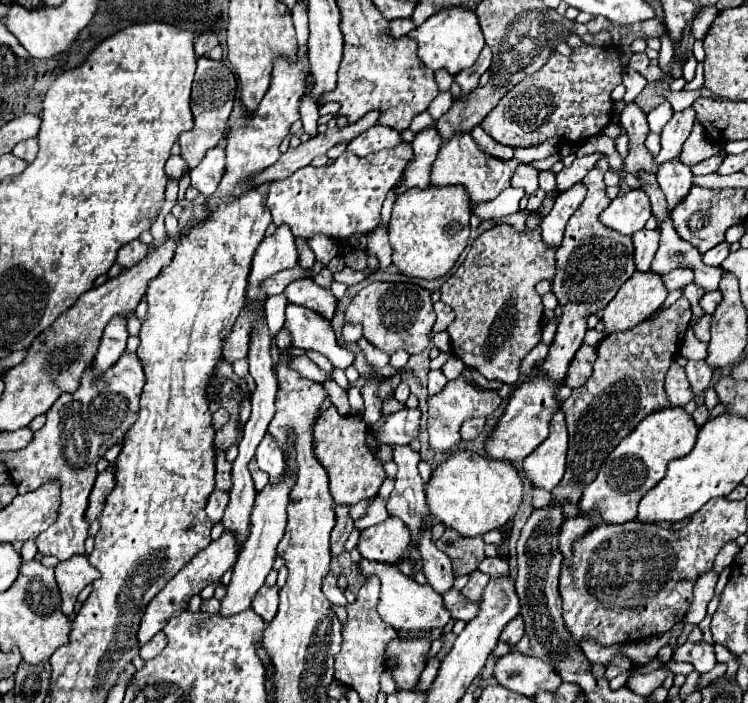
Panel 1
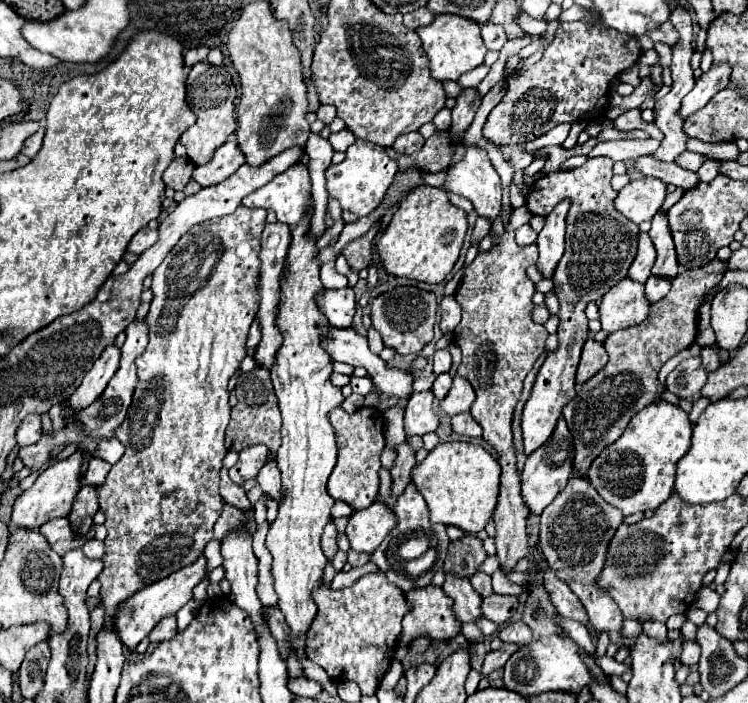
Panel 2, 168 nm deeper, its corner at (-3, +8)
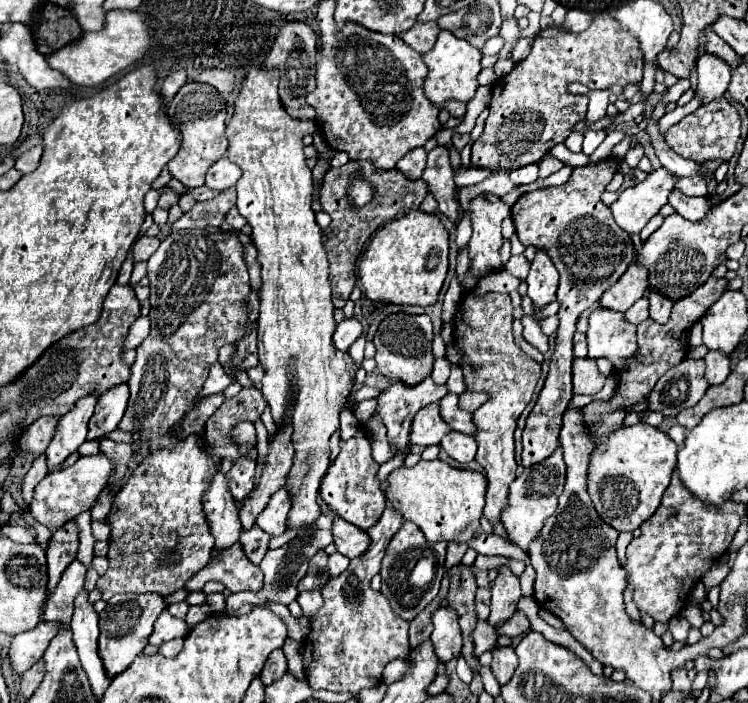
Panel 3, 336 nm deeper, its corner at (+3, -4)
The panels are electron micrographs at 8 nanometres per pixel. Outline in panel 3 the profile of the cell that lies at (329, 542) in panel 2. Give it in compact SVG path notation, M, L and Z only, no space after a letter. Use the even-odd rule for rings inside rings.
M319 550L311 562L309 562L309 570L305 574L305 578L299 582L299 592L303 590L317 590L317 588L323 588L329 574L327 574L327 554L323 550Z

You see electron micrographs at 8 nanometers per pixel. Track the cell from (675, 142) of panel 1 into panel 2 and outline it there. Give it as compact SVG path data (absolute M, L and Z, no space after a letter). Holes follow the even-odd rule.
M727 64L721 66L711 66L709 72L705 72L693 86L693 90L685 96L681 102L681 118L689 118L693 112L701 110L719 90L727 88L729 84L729 74L731 68Z

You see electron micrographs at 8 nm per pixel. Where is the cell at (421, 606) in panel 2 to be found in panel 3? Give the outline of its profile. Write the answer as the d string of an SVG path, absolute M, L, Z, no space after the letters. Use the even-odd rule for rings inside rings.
M441 606L433 614L433 636L431 642L435 646L435 654L441 662L449 662L461 656L461 628L457 622L457 612L453 608Z

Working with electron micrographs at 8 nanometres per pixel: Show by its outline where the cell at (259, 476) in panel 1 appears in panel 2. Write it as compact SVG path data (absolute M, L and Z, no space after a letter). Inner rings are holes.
M263 444L241 450L237 464L229 470L229 476L243 490L251 490L257 484L257 474L261 470L261 466L265 464L267 456L269 456L269 450Z

